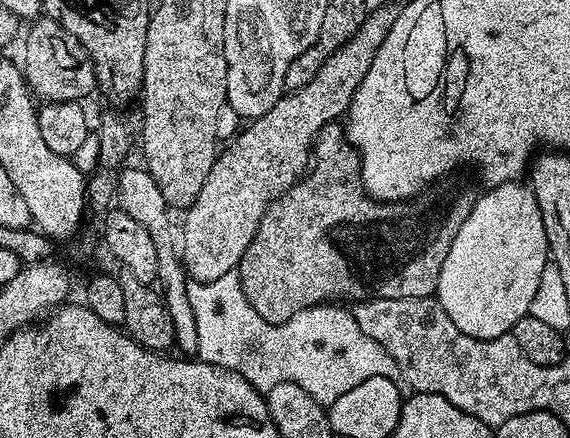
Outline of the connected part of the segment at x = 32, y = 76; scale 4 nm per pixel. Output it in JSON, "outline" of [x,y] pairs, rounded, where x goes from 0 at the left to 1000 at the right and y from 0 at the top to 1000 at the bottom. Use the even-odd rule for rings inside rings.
{"outline":[[[68,41],[53,57],[54,64],[39,84],[40,142],[37,158],[47,199],[70,231],[84,237],[128,235],[151,231],[158,210],[168,208],[167,153],[142,96],[114,68],[100,48],[88,41]]]}

